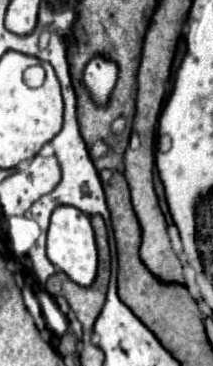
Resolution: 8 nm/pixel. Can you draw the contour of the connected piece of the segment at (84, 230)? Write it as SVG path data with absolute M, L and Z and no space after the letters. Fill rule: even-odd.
M62 205L52 213L50 229L48 229L48 259L52 261L54 267L64 271L74 283L82 287L90 287L94 283L98 269L98 251L96 251L90 217L86 213L68 205Z

